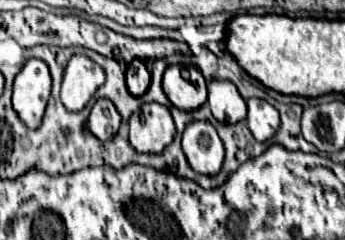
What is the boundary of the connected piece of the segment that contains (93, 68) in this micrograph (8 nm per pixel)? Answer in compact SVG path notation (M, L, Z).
M75 55L69 61L61 83L61 101L67 111L81 111L95 95L95 91L103 85L103 81L103 69L97 63L93 63L85 55Z

